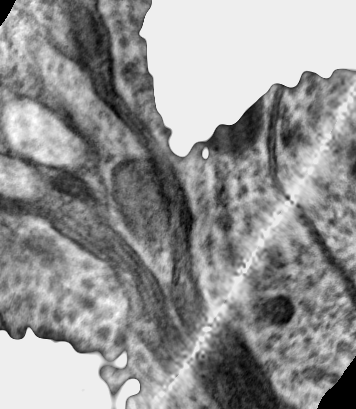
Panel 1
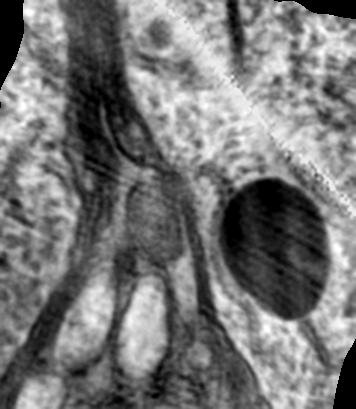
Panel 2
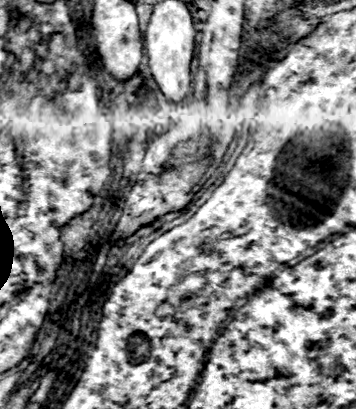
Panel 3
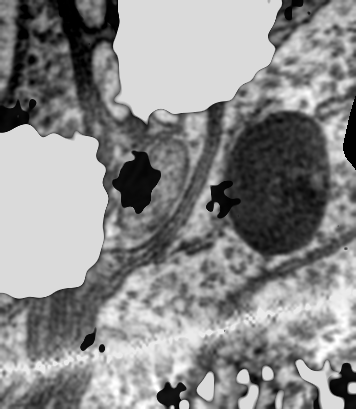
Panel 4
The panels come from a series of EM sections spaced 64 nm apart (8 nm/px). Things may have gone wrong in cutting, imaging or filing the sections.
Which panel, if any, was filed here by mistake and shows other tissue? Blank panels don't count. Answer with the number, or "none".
none

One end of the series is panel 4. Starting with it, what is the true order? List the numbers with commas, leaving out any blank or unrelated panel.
4, 2, 1, 3

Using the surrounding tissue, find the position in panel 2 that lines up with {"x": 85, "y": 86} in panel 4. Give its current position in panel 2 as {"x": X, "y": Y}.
{"x": 57, "y": 299}

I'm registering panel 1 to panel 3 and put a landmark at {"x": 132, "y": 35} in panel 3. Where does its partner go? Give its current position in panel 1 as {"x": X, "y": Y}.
{"x": 4, "y": 163}

